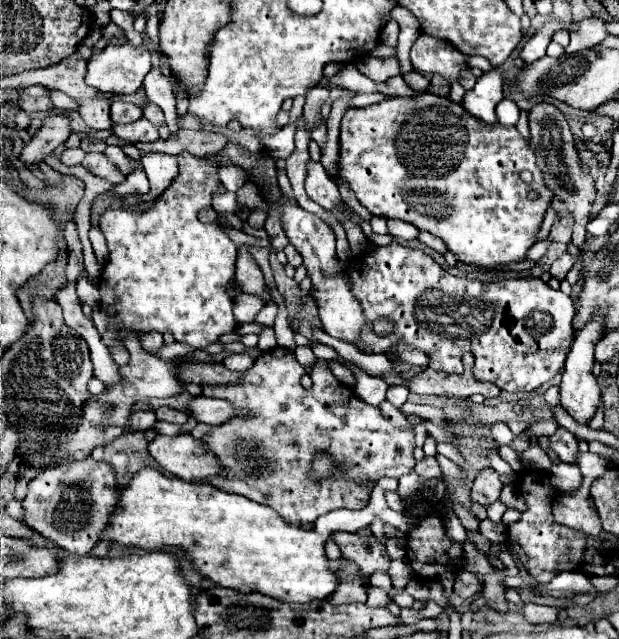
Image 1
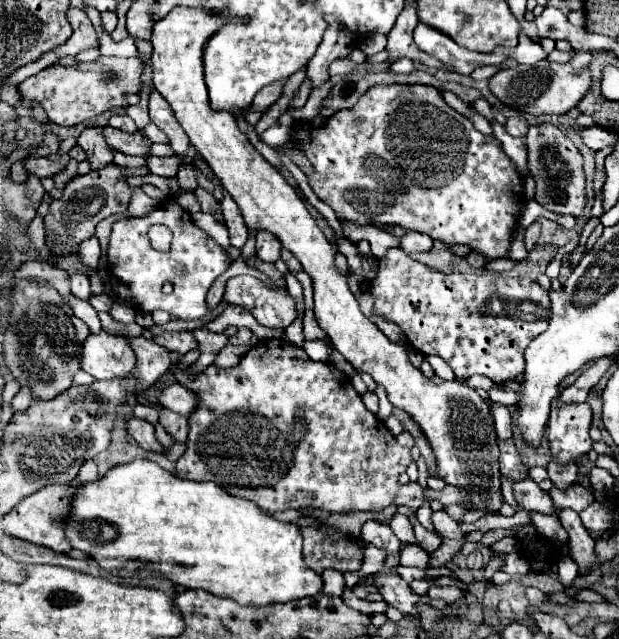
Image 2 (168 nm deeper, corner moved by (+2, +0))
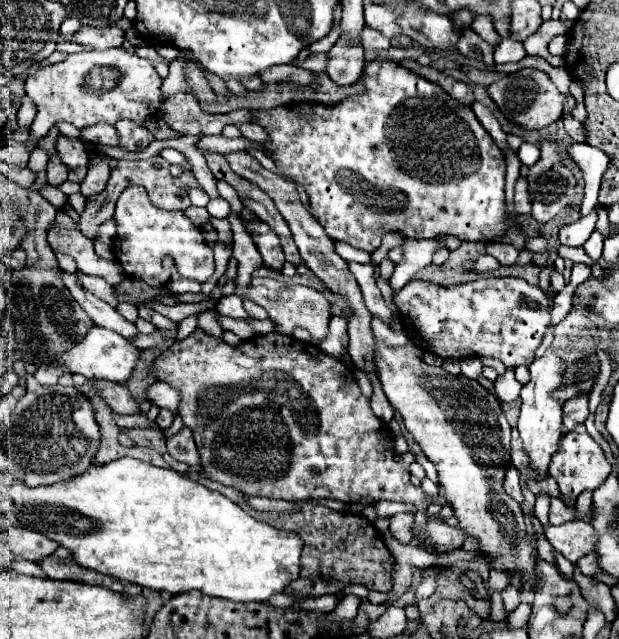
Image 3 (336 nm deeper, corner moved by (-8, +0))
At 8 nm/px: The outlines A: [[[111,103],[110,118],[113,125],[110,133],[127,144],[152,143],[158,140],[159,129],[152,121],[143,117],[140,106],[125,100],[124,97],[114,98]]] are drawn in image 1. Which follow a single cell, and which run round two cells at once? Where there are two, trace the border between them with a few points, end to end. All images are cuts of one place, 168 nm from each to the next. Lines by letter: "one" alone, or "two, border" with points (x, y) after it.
A: two, border (142, 118), (133, 122), (115, 123), (113, 125)

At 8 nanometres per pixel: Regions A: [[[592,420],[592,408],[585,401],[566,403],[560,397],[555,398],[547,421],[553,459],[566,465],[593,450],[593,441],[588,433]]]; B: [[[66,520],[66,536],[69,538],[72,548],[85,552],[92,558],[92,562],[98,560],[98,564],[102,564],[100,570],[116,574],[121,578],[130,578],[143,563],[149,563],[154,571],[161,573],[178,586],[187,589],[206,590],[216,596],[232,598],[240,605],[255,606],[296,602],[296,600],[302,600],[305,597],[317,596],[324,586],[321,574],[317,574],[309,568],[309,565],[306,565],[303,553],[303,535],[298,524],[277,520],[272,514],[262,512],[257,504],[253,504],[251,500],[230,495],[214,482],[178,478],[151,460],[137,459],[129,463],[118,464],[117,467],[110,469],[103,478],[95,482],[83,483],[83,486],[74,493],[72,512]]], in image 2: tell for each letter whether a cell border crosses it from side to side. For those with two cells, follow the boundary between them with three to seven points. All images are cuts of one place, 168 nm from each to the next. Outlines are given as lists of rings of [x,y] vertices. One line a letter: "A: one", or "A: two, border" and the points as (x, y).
A: one
B: one

